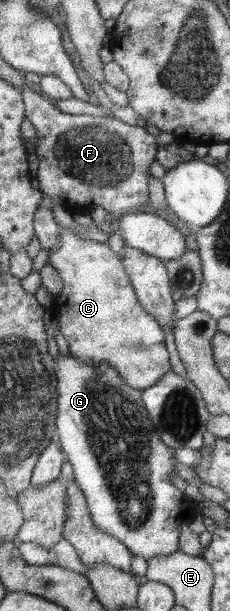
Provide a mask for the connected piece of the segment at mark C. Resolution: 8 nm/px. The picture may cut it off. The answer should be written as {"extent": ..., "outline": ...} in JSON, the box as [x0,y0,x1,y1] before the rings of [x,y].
{"extent":[47,226,168,391],"outline":[[[67,226],[60,227],[58,243],[52,247],[49,251],[47,264],[50,265],[60,277],[63,282],[61,291],[57,294],[56,303],[54,309],[54,317],[57,322],[60,334],[65,338],[67,342],[67,350],[72,358],[77,358],[80,362],[105,362],[110,368],[117,370],[118,376],[125,382],[126,386],[132,387],[138,391],[154,385],[154,382],[168,372],[168,356],[166,356],[166,350],[164,350],[164,332],[160,325],[141,307],[137,301],[136,292],[132,292],[132,283],[130,282],[129,275],[125,273],[125,268],[120,266],[120,258],[116,256],[116,253],[112,250],[108,250],[108,246],[98,246],[94,241],[82,241],[80,236],[74,234],[72,230],[69,230]]]}

